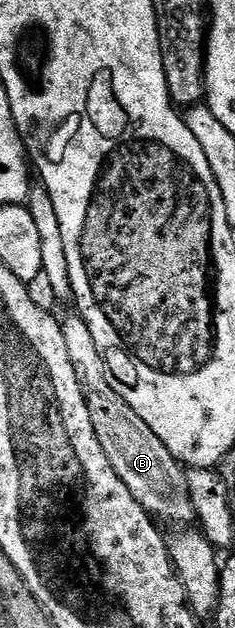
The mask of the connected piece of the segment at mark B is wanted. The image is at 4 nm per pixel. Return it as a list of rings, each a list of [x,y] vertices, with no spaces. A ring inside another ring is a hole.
[[[72,313],[68,320],[63,320],[62,326],[70,361],[84,387],[84,400],[90,409],[90,421],[94,421],[94,433],[98,433],[98,445],[102,445],[102,453],[106,453],[114,473],[118,473],[126,489],[153,520],[161,524],[195,524],[197,517],[191,497],[188,496],[185,468],[152,432],[150,425],[146,425],[146,421],[142,421],[142,417],[138,417],[138,413],[130,409],[130,405],[126,405],[126,401],[122,401],[122,397],[118,397],[114,389],[110,389],[98,345],[94,345],[94,337],[79,314]]]

